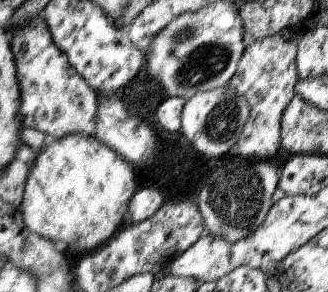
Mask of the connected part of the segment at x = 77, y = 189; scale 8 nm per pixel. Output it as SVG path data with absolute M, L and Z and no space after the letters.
M68 134L53 139L37 153L34 167L30 170L29 180L25 183L25 195L22 196L20 212L24 225L30 232L42 236L59 246L65 243L68 250L79 256L93 252L116 235L123 228L130 200L136 194L136 176L130 170L130 164L124 164L124 158L114 150L98 141L95 136Z

